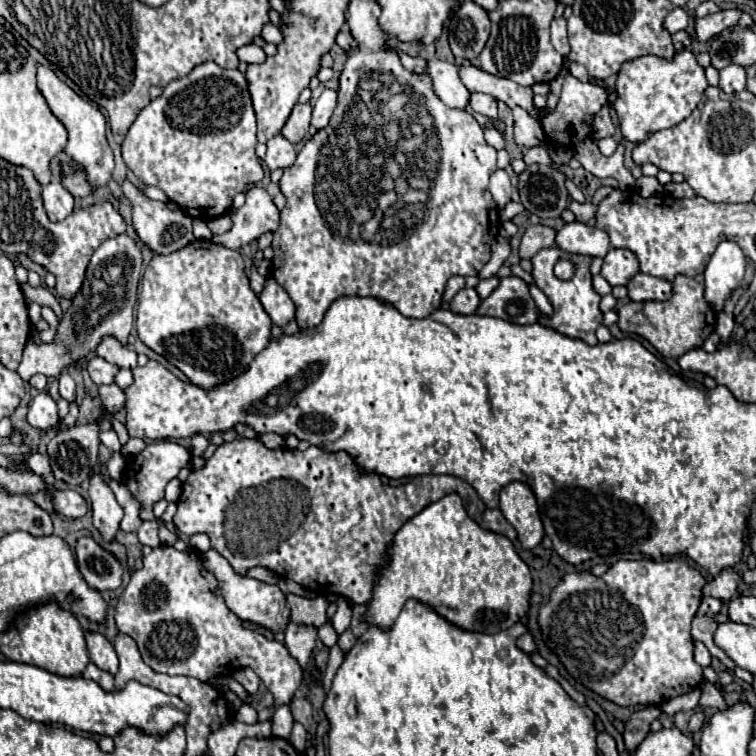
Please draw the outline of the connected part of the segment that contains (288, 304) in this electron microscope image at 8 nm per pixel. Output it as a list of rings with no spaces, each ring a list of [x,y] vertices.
[[[272,276],[266,278],[266,288],[264,292],[260,294],[260,302],[264,306],[264,310],[270,314],[272,322],[280,328],[284,328],[292,318],[294,318],[294,312],[296,312],[296,306],[294,302],[290,300],[290,296],[284,292],[284,288],[280,288]]]

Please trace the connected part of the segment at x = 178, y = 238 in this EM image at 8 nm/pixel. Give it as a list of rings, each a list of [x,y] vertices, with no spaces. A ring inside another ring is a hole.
[[[124,182],[122,184],[122,192],[128,198],[130,206],[132,206],[132,226],[140,238],[140,242],[150,248],[152,254],[172,254],[176,250],[182,250],[184,246],[188,246],[190,242],[194,242],[194,234],[192,234],[192,218],[188,214],[184,214],[182,210],[172,212],[166,208],[164,202],[154,202],[150,198],[146,198],[132,182]]]

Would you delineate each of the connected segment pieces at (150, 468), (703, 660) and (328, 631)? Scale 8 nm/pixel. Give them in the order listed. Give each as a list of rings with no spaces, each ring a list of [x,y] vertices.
[[[168,440],[148,444],[144,452],[130,458],[130,462],[126,464],[126,470],[124,470],[124,484],[140,500],[140,504],[142,504],[140,518],[142,520],[156,520],[152,514],[152,506],[164,498],[164,488],[166,488],[168,480],[176,478],[180,468],[188,466],[188,462],[190,462],[190,452],[184,446],[180,446],[178,442],[168,442]]]
[[[696,642],[696,648],[694,648],[694,658],[696,658],[696,662],[700,664],[700,666],[710,666],[710,652],[708,652],[708,648],[702,644],[702,642]]]
[[[324,624],[324,626],[320,626],[320,628],[318,628],[318,636],[320,636],[320,640],[322,640],[328,648],[334,646],[336,640],[338,640],[338,636],[336,636],[332,624]]]

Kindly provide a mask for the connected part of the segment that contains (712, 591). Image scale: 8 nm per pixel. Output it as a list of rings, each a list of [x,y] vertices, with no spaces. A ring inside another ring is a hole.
[[[726,568],[720,576],[710,580],[702,588],[703,597],[712,597],[719,600],[732,598],[736,594],[736,584],[738,584],[738,574],[732,568]]]

